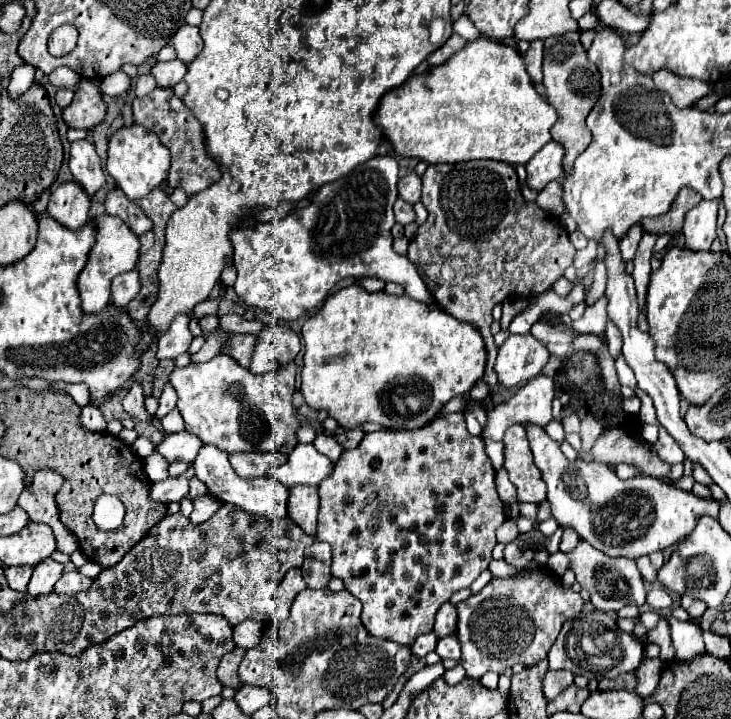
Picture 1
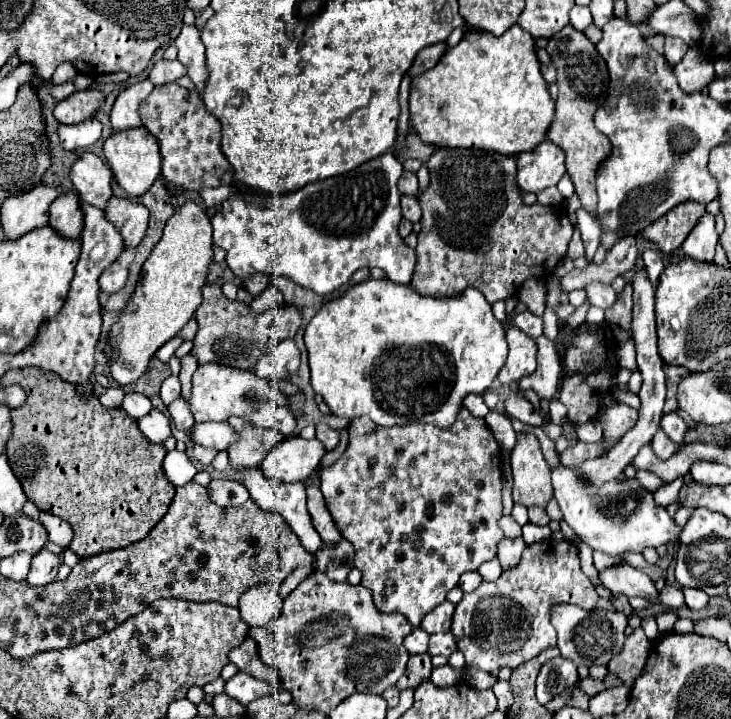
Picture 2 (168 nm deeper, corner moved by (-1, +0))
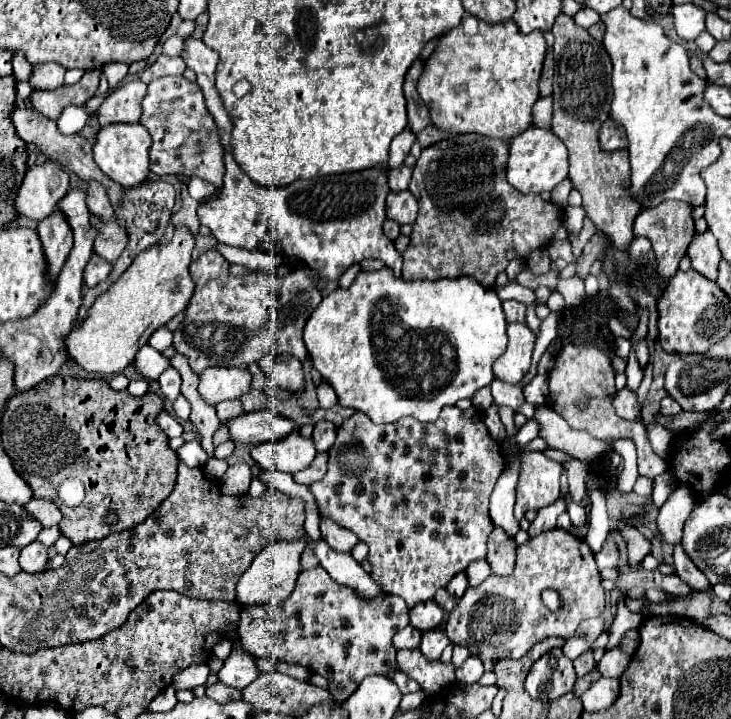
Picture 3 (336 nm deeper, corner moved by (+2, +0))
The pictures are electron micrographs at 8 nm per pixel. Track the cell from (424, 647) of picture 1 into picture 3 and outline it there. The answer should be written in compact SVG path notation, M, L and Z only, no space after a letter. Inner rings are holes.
M405 626L393 636L393 646L397 650L419 648L419 640L421 640L421 632L417 628L413 628L413 626Z

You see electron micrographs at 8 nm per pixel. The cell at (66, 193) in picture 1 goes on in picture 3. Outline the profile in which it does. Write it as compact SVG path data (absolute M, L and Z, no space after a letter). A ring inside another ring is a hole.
M57 210L49 218L39 222L37 234L43 244L43 254L47 260L47 278L55 282L61 266L65 264L71 248L73 248L73 232L65 220L65 216Z

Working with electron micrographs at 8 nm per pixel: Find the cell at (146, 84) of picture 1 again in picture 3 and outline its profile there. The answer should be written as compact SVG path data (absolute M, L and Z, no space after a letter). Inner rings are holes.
M131 80L115 88L99 106L99 124L107 126L113 122L139 122L145 92L147 84L141 80Z

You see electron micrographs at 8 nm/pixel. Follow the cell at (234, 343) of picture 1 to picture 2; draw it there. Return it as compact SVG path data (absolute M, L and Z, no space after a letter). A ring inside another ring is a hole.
M206 284L202 290L202 304L196 310L198 320L198 334L194 340L192 354L198 358L200 364L204 362L218 362L224 366L252 370L256 360L266 354L276 342L284 338L292 338L300 326L300 310L294 306L288 308L274 308L266 314L254 314L250 308L238 300L226 300L222 296L220 286Z

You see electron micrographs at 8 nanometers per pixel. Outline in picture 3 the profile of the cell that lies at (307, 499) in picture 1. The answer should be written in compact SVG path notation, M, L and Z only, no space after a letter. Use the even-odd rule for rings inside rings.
M323 518L323 520L321 520L321 532L323 532L325 542L327 542L335 552L351 552L353 546L359 542L359 538L357 538L351 530L333 524L329 518Z

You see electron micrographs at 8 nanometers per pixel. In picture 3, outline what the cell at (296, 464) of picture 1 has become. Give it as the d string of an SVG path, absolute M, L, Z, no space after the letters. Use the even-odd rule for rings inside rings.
M297 430L287 438L261 442L251 448L251 456L261 468L277 468L289 474L305 470L313 462L315 454L317 450L313 440L303 438Z

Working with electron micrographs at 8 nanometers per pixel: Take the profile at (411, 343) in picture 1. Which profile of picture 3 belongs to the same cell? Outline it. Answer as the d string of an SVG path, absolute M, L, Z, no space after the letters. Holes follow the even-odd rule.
M381 268L377 272L359 272L355 282L347 288L341 290L337 288L335 292L331 292L329 296L325 296L321 300L321 304L315 308L315 312L311 314L311 318L305 324L305 332L303 332L303 340L305 346L311 354L311 360L315 364L315 368L321 372L323 380L327 380L339 398L339 404L345 408L353 408L359 412L365 412L373 422L377 424L391 424L397 422L403 416L413 416L419 422L435 422L439 412L443 410L443 406L453 406L457 400L461 398L471 398L479 388L489 386L493 376L493 362L497 356L501 356L507 348L507 322L501 310L501 300L497 298L493 288L485 288L481 284L477 284L475 278L471 276L461 276L461 278L441 278L441 280L403 280L403 278L395 278L393 272L389 268Z

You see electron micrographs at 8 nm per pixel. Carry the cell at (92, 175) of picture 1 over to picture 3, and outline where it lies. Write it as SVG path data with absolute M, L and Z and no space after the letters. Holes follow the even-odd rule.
M89 182L89 190L87 190L87 208L91 210L93 216L101 218L101 220L111 220L115 216L113 206L109 204L107 192L99 182Z

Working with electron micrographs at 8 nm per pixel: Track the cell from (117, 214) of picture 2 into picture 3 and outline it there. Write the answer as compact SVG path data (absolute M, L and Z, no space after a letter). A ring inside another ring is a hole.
M91 216L89 222L97 230L95 248L93 248L95 254L103 256L107 262L115 262L127 244L125 228L117 226L115 218L111 218L109 222L101 222L97 216Z

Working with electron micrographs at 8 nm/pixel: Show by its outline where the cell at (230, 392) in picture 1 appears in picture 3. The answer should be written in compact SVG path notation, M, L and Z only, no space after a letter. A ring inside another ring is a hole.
M209 368L201 374L199 394L207 404L215 406L221 400L239 398L249 390L251 374L247 368Z

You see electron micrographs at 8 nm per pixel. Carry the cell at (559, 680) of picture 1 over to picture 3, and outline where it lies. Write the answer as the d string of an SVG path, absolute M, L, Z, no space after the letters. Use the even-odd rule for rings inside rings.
M561 648L543 654L525 678L525 690L537 700L555 700L573 690L577 680L573 662L563 656Z

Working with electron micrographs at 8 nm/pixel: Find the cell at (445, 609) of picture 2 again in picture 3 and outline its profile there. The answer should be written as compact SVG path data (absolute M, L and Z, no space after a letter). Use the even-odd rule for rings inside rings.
M433 600L419 602L417 606L411 608L411 626L415 626L421 632L437 628L441 620L443 620L443 608Z

